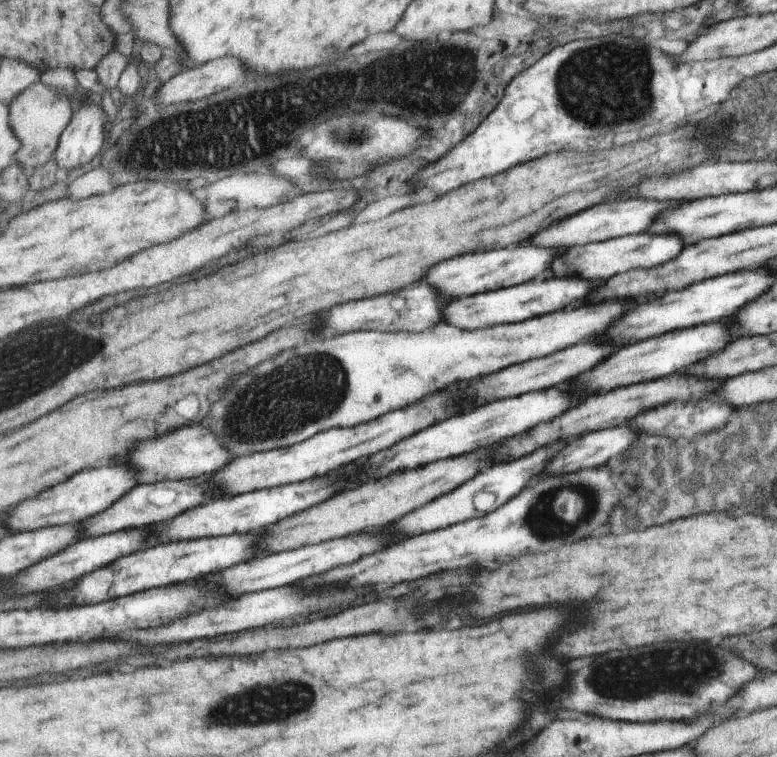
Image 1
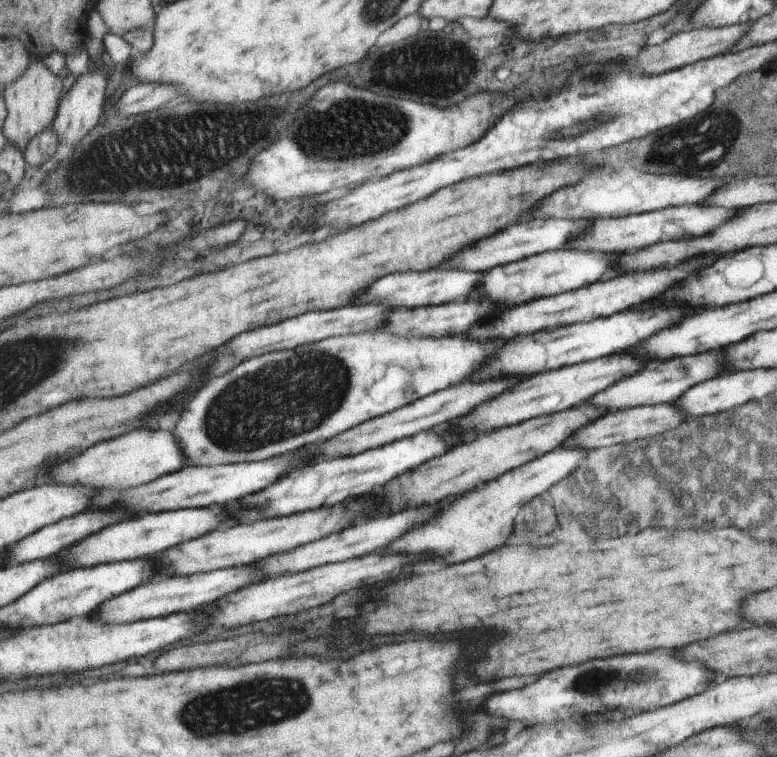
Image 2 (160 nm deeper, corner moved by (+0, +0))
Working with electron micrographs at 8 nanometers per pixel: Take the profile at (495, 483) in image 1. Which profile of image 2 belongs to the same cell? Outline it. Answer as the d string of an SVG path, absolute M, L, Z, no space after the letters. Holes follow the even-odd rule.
M413 508L413 510L407 510L403 514L359 522L359 524L353 524L351 528L341 529L335 534L315 542L302 544L287 552L269 555L267 558L255 561L252 565L247 566L255 567L265 579L268 579L285 574L300 573L323 566L323 564L331 564L331 562L343 562L343 560L349 560L349 558L359 558L359 556L365 556L365 554L373 554L373 552L379 552L385 546L389 546L393 540L403 536L407 530L411 530L415 524L423 524L423 522L431 520L435 516L435 512L437 512L435 508L419 508L419 510Z

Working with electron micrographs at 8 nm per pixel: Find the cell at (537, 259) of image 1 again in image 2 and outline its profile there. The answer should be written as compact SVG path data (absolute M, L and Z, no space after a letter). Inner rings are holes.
M431 270L431 272L405 272L405 274L393 274L383 278L383 282L375 282L367 294L361 294L357 302L351 304L373 303L387 307L388 309L408 308L441 305L447 303L465 302L472 296L476 296L478 288L485 281L483 273L467 274L467 272L455 272L455 270Z

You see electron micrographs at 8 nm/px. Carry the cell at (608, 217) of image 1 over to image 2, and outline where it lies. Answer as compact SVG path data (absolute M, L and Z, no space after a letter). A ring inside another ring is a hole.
M567 219L567 220L523 220L517 222L515 226L507 226L507 230L499 230L499 234L495 234L495 238L483 238L483 242L479 242L479 246L467 246L467 250L463 250L463 254L455 254L455 258L451 258L447 264L453 270L475 270L475 273L483 273L495 268L495 266L503 266L509 264L513 260L521 260L539 252L545 252L555 249L561 249L561 246L569 241L574 241L579 232L590 228L587 226L588 219Z

